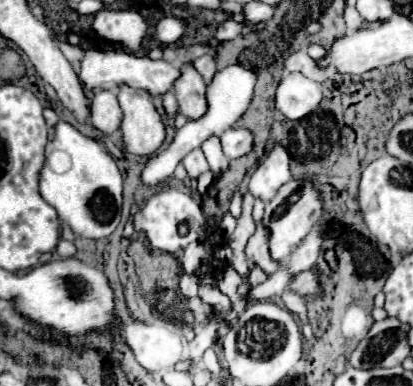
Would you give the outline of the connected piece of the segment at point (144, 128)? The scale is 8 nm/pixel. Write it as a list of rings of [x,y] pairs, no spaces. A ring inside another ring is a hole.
[[[119,86],[117,100],[123,110],[123,144],[135,156],[151,156],[165,138],[165,126],[145,90]]]

